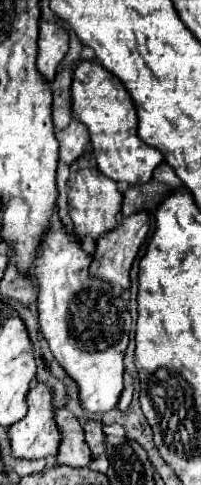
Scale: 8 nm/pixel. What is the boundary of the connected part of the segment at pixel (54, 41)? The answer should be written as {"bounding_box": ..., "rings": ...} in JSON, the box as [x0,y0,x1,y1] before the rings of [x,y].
{"bounding_box":[37,23,69,83],"rings":[[[41,23],[39,27],[39,53],[37,53],[37,69],[47,79],[47,83],[53,81],[57,67],[61,59],[67,53],[69,35],[63,27],[57,23]]]}

